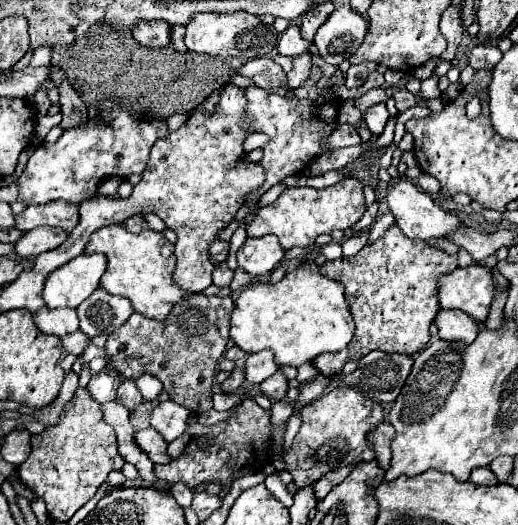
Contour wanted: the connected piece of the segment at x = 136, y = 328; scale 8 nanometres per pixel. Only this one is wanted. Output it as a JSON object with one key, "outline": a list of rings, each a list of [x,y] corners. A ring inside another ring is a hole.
{"outline":[[[189,294],[173,308],[165,322],[155,322],[143,314],[133,312],[131,318],[109,336],[105,350],[111,356],[113,368],[117,368],[121,376],[137,378],[143,372],[155,374],[171,400],[179,402],[195,414],[203,414],[213,406],[211,384],[215,366],[227,348],[231,310],[231,296],[219,298]]]}

